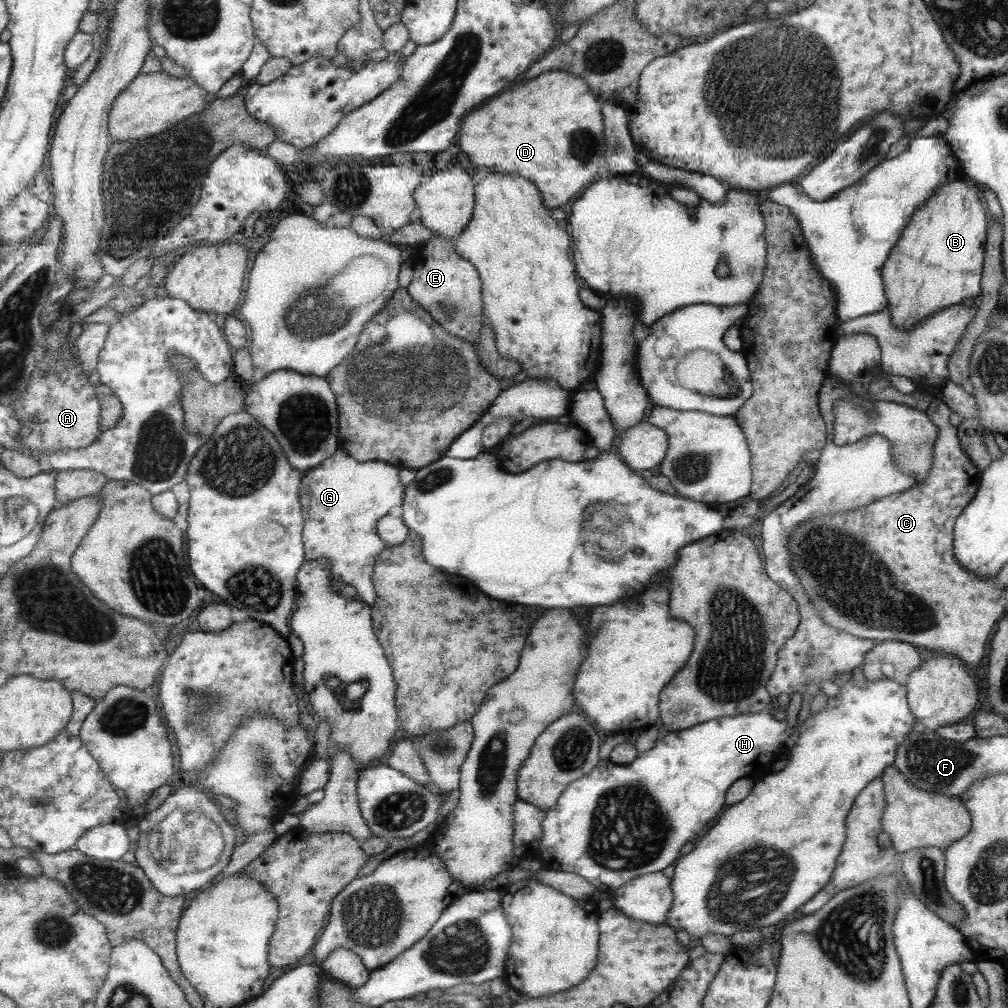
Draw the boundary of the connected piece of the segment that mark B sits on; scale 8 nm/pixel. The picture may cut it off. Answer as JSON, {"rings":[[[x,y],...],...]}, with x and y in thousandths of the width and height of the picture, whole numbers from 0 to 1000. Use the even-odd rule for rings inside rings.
{"rings":[[[954,172],[945,181],[933,185],[929,192],[909,208],[875,267],[884,324],[900,329],[937,306],[952,303],[955,296],[967,296],[972,292],[977,224],[977,208],[969,198],[969,183]]]}

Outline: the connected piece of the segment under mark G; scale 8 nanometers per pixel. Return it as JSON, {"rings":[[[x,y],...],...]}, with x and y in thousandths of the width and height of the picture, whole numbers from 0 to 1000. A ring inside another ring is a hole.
{"rings":[[[335,442],[331,450],[319,456],[314,464],[302,467],[301,480],[297,480],[297,500],[301,500],[301,512],[305,512],[305,520],[300,522],[305,556],[321,554],[327,577],[340,577],[352,583],[353,593],[364,600],[369,600],[374,593],[370,580],[371,554],[384,542],[375,531],[375,516],[386,508],[386,504],[398,500],[398,494],[402,494],[395,465],[380,457],[353,457]]]}

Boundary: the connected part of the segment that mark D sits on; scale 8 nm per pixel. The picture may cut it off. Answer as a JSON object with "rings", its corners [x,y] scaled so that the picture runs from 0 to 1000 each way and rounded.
{"rings":[[[543,70],[465,111],[455,125],[455,147],[467,163],[483,165],[491,173],[511,173],[527,179],[543,206],[560,205],[592,173],[592,157],[598,155],[596,112],[588,89],[577,76]]]}

